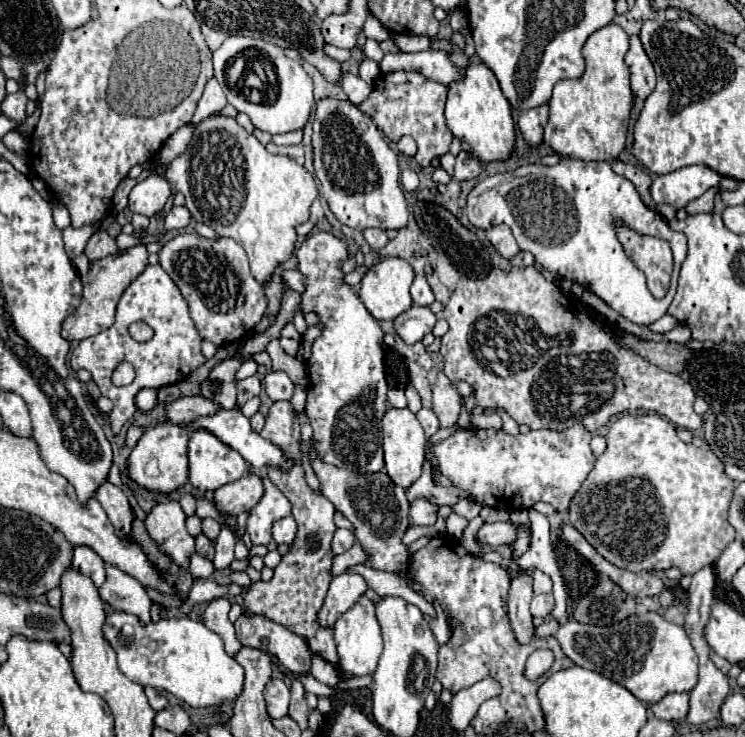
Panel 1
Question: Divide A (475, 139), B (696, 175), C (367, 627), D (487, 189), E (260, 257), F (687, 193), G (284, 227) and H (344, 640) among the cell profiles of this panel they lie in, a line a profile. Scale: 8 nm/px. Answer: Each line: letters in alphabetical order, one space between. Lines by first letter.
A
B F
C H
D
E G

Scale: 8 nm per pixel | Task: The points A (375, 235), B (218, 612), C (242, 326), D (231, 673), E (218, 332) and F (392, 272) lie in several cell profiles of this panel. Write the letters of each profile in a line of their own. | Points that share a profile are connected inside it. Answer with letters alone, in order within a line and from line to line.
A
B
C E
D
F

